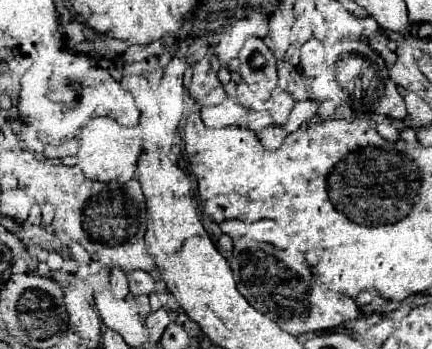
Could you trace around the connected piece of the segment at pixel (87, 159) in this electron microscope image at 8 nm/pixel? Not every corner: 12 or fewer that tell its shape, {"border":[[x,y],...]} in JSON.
{"border":[[93,117],[77,167],[95,181],[137,178],[139,125]]}

